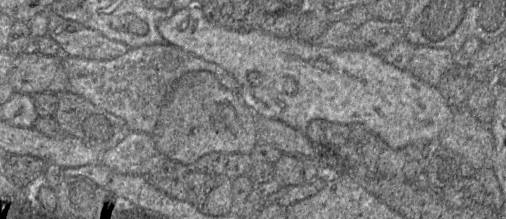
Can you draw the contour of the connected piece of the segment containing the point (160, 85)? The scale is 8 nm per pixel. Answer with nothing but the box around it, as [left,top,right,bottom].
[62,45,238,134]

